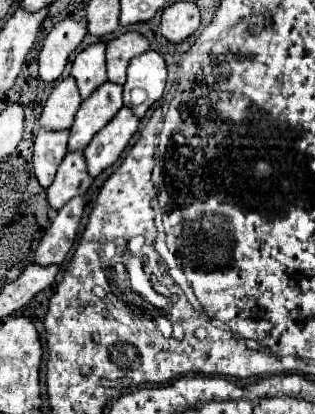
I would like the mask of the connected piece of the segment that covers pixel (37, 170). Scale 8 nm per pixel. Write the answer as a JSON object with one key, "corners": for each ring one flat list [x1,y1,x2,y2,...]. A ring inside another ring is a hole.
{"corners":[[40,128,40,132,34,138,34,174,38,178,38,182,48,188,54,180,56,168,62,162,62,158,68,152,68,130,44,130]]}

